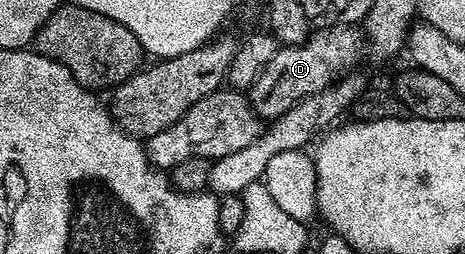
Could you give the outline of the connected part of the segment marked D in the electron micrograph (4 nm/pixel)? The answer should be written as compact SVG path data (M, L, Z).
M338 27L312 32L299 45L285 45L273 55L272 61L249 90L249 100L256 113L263 119L279 117L301 99L329 88L331 84L350 74L363 57L365 33L359 27Z

